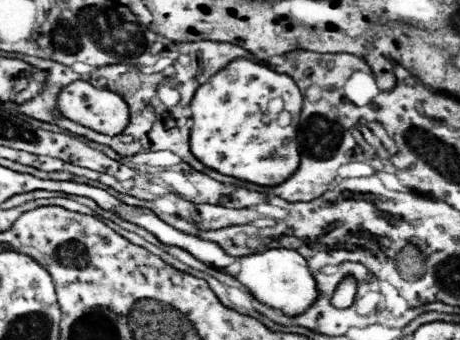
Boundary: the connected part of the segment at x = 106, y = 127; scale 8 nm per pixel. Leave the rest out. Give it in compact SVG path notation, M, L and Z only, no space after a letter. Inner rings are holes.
M75 81L65 87L57 101L65 117L99 133L119 133L127 121L123 103L109 91L97 89L87 81Z

